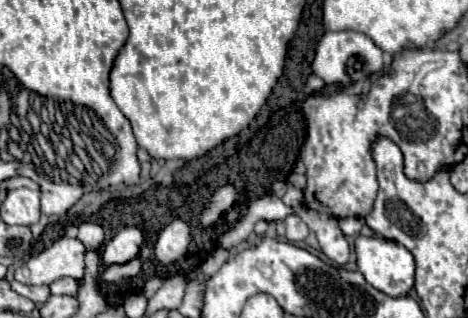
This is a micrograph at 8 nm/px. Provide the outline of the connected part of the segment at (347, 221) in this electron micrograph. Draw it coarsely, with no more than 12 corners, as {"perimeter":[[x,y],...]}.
{"perimeter":[[360,216],[342,218],[340,228],[346,236],[358,234],[364,226]]}

